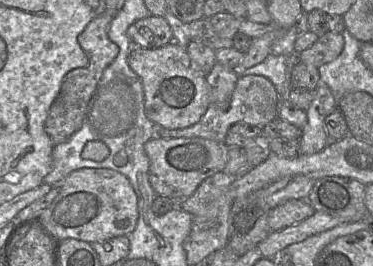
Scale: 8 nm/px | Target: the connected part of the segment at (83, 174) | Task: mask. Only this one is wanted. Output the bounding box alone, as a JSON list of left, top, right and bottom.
[33,168,138,243]

